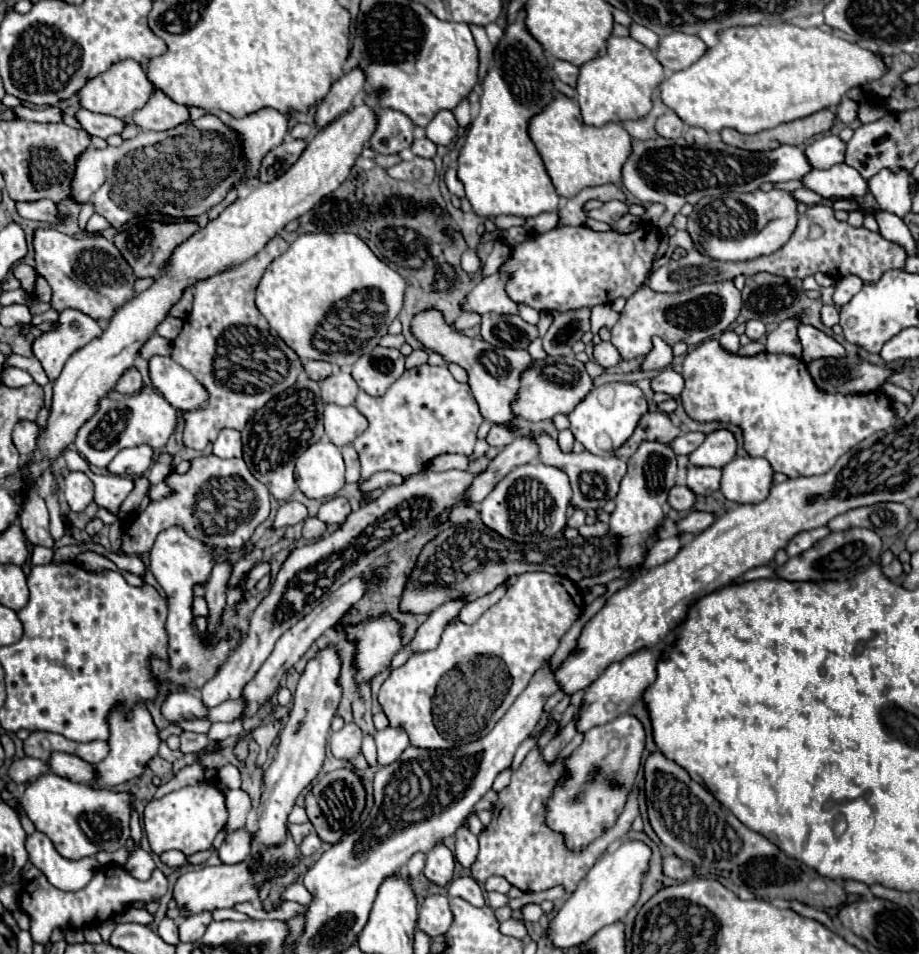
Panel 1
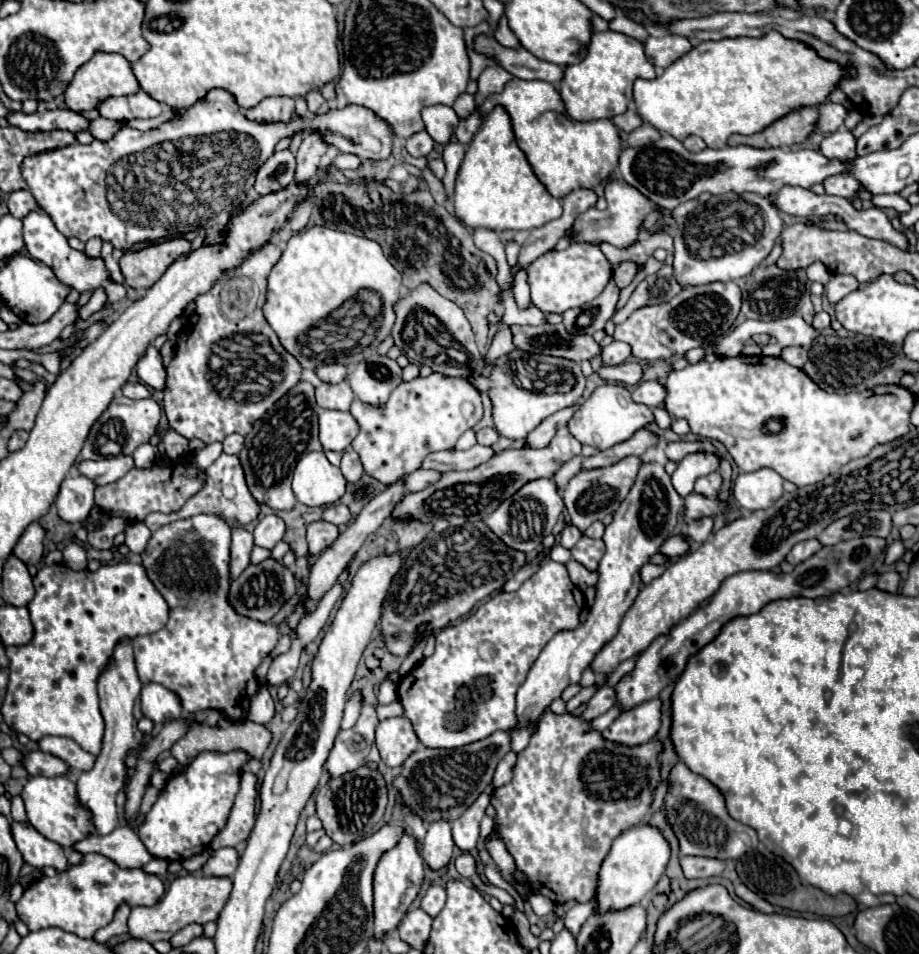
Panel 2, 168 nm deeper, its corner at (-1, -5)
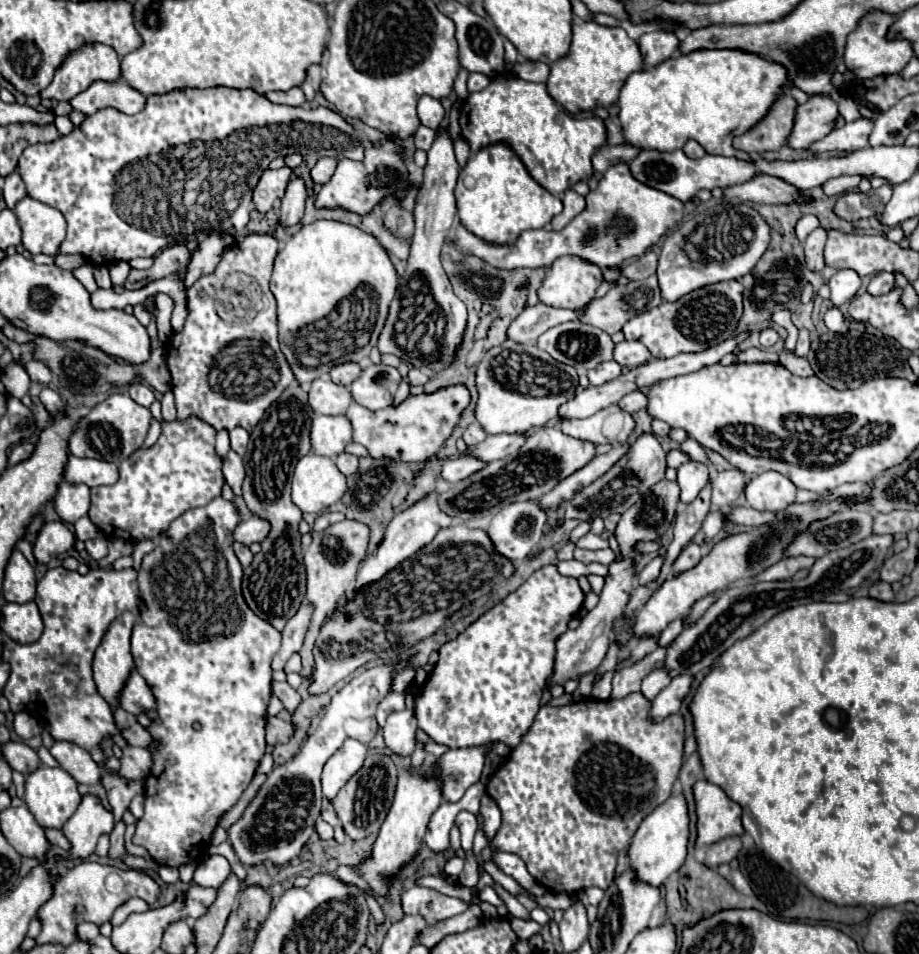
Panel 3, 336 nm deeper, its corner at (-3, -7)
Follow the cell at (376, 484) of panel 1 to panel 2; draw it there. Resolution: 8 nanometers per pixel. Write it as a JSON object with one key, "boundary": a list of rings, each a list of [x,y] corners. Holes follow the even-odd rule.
{"boundary":[[[420,468],[420,470],[416,470],[416,472],[412,472],[412,474],[408,474],[408,476],[404,478],[404,488],[406,488],[406,492],[420,492],[420,490],[424,490],[428,484],[436,482],[438,478],[440,478],[440,472]]]}

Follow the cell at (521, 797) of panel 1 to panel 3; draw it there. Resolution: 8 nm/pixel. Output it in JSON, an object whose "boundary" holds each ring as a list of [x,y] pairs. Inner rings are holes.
{"boundary":[[[638,692],[618,700],[584,698],[558,708],[542,706],[530,730],[522,734],[522,742],[490,776],[486,792],[502,812],[502,824],[492,844],[496,850],[518,854],[548,892],[574,894],[590,886],[606,890],[614,880],[620,850],[630,844],[642,818],[672,794],[684,762],[684,718],[670,714],[662,722],[654,722],[650,704]]]}

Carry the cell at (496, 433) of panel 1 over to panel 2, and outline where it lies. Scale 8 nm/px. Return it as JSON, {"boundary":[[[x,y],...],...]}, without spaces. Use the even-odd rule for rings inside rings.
{"boundary":[[[484,428],[484,430],[478,430],[476,432],[476,436],[478,436],[478,442],[482,444],[482,446],[494,446],[496,442],[498,442],[498,432],[494,430],[494,428]]]}

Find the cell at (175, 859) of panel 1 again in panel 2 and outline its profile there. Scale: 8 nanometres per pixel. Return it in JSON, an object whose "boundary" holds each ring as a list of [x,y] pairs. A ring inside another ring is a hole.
{"boundary":[[[120,826],[114,828],[108,836],[90,836],[74,844],[74,848],[82,854],[102,854],[116,862],[120,868],[140,868],[152,860],[152,854],[144,848],[136,832]]]}

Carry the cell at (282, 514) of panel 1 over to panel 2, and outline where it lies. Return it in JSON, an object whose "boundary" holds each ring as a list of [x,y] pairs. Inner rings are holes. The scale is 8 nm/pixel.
{"boundary":[[[264,516],[260,518],[256,530],[254,530],[254,544],[258,544],[260,548],[268,548],[272,550],[284,536],[286,532],[286,522],[278,516]]]}

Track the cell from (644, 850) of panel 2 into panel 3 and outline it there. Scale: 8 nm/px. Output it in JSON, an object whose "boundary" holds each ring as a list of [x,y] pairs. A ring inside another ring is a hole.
{"boundary":[[[682,794],[670,796],[664,804],[654,808],[636,830],[628,856],[630,866],[636,868],[638,878],[652,886],[662,886],[664,880],[676,872],[688,854],[688,838],[690,838],[690,818],[688,818],[688,804]]]}

